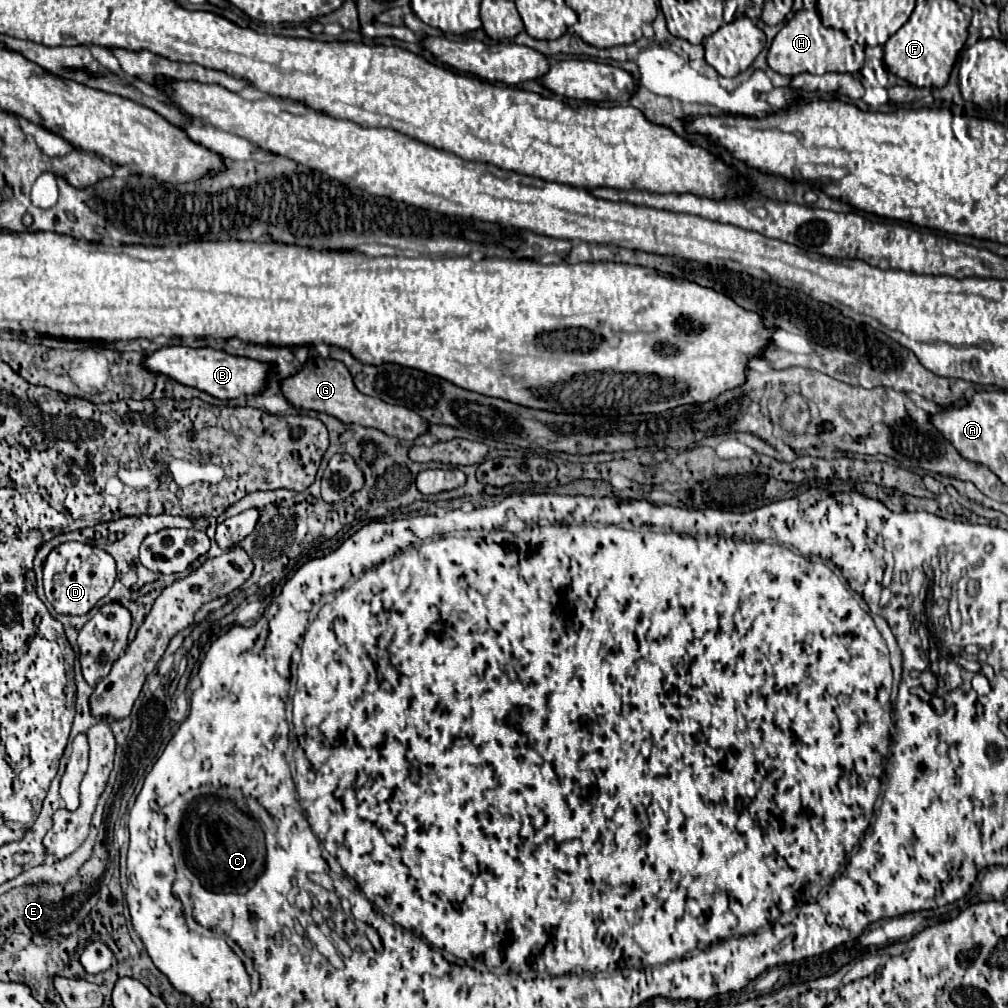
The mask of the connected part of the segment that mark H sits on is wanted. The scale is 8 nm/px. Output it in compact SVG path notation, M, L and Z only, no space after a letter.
M800 10L778 31L774 37L766 61L772 71L780 75L800 75L814 73L822 75L828 71L834 73L856 73L861 70L865 61L864 47L848 39L842 31L824 27L817 10Z

